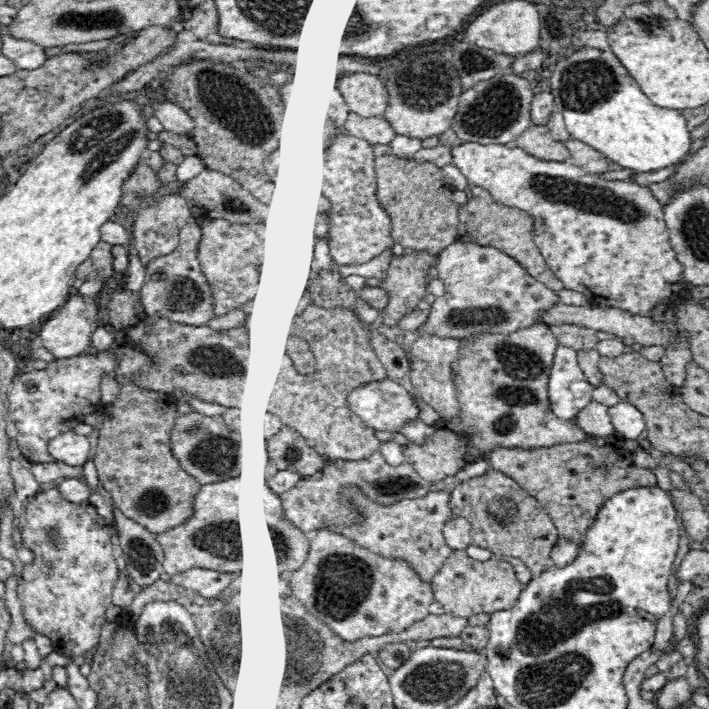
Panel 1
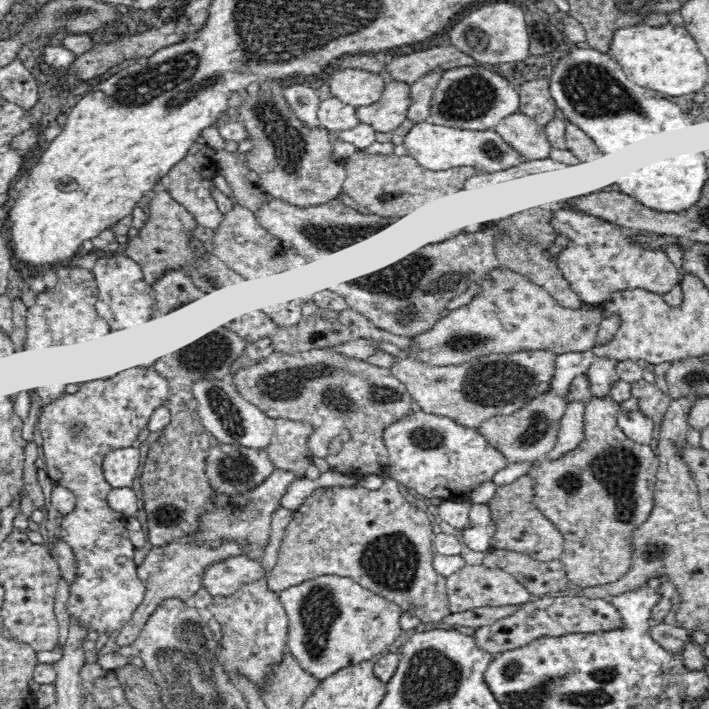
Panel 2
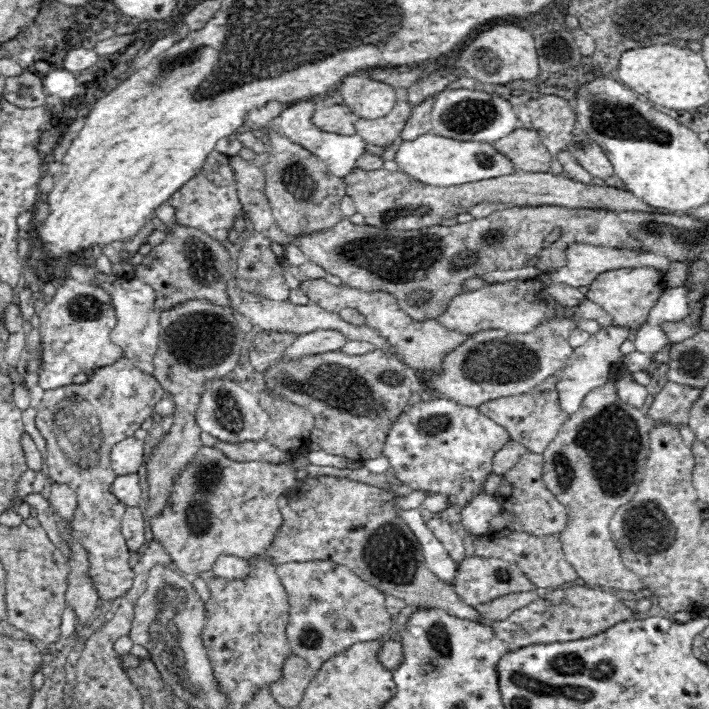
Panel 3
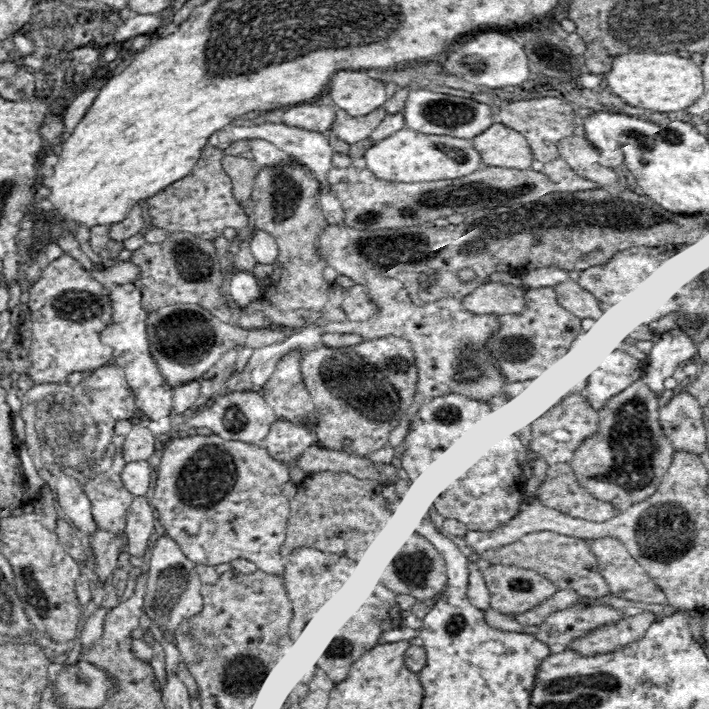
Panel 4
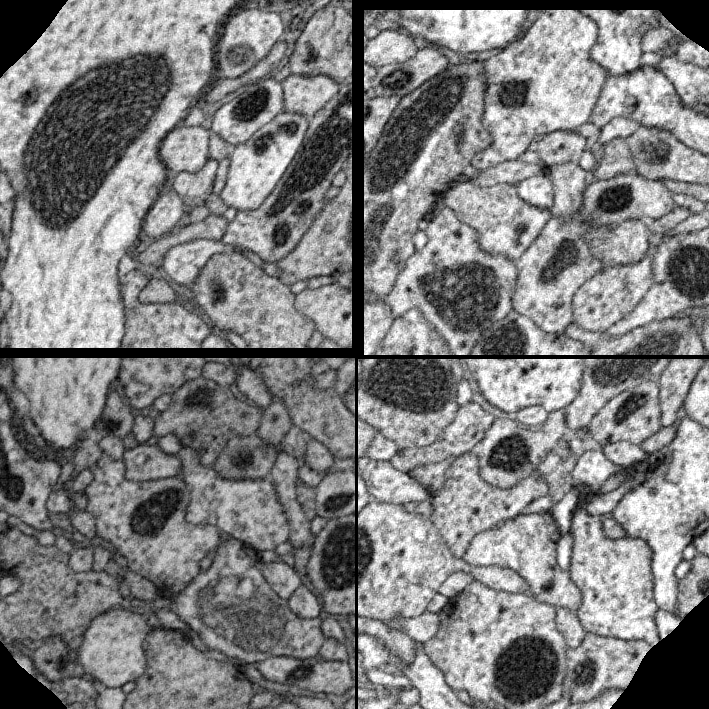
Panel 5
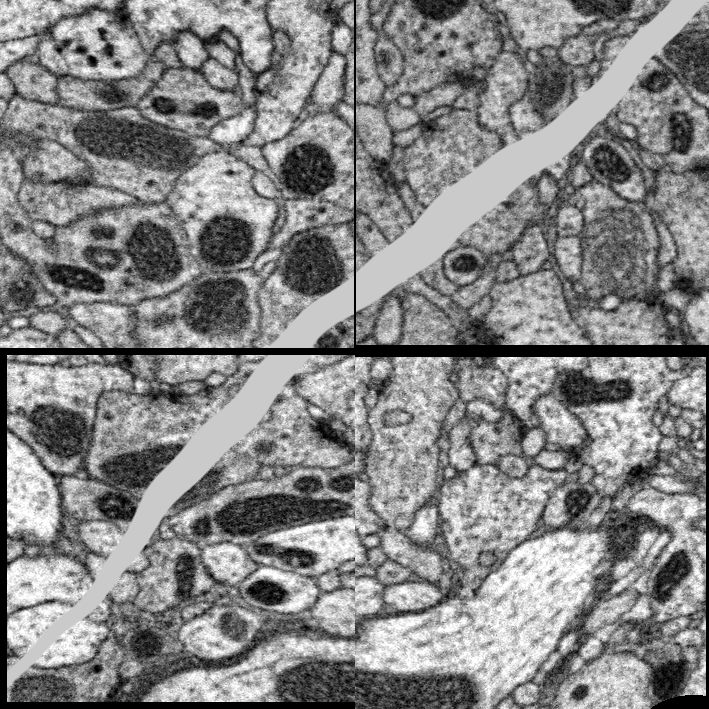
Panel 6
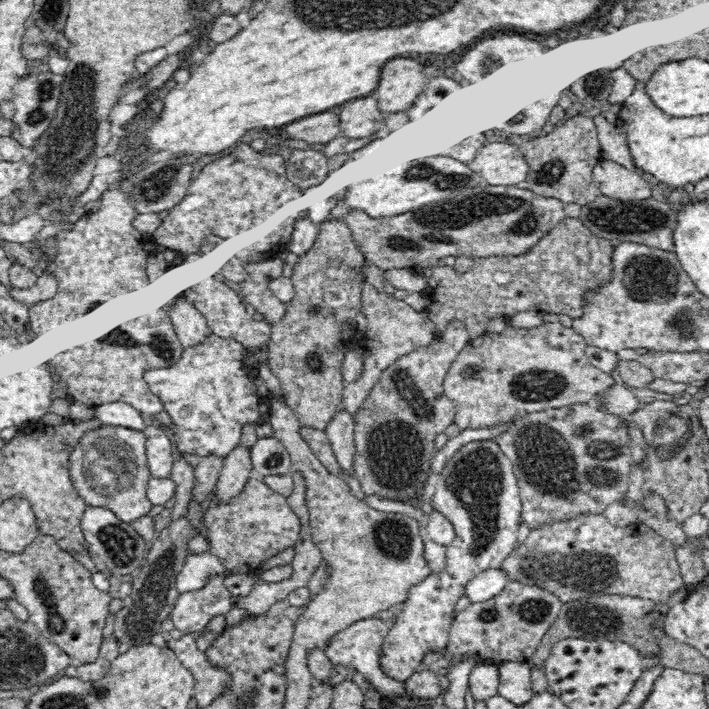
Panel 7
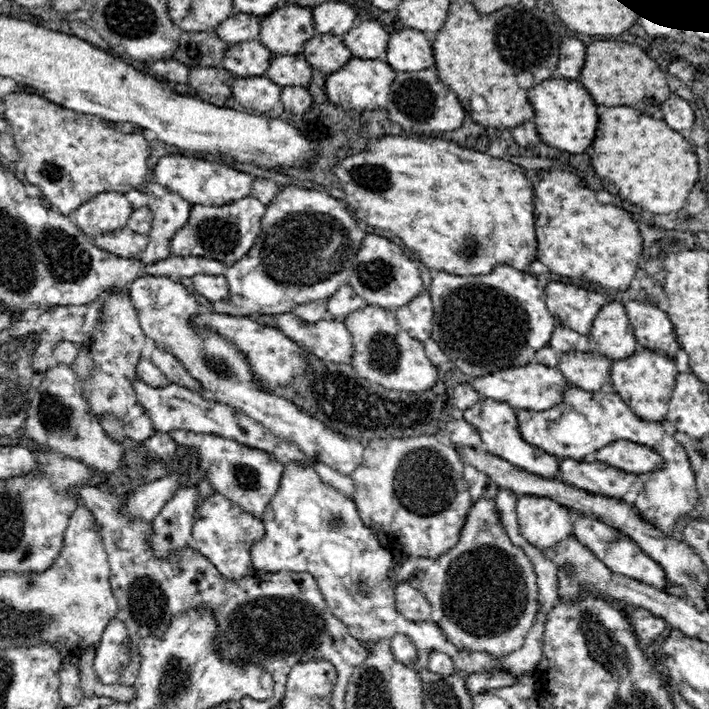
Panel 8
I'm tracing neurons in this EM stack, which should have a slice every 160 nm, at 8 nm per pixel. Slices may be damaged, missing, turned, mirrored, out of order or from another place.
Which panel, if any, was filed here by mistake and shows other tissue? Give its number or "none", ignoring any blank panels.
8

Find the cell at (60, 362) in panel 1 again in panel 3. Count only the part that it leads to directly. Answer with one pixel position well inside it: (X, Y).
(82, 423)

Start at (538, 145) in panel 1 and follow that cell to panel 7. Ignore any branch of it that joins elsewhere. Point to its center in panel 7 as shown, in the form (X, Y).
(499, 163)

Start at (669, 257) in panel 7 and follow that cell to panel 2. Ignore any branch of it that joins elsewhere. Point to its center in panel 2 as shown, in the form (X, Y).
(650, 330)

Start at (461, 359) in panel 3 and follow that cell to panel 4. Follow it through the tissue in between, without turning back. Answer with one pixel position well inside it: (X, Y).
(535, 345)

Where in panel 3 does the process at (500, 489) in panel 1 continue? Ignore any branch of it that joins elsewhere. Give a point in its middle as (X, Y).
(524, 492)

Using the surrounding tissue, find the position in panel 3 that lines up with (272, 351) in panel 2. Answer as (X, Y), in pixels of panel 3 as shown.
(268, 339)

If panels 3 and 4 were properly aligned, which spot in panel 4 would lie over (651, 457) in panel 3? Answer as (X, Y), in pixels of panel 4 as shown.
(669, 461)

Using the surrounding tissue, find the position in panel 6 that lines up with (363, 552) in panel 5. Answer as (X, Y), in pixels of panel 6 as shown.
(502, 218)

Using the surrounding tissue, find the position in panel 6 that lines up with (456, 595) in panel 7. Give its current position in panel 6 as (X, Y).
(247, 126)

